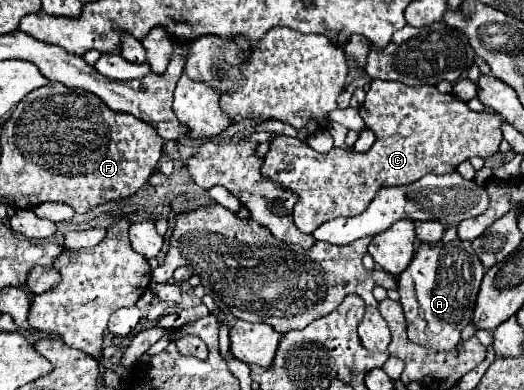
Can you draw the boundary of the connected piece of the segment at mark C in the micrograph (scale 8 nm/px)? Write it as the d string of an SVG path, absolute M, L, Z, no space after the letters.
M373 80L363 106L359 108L359 114L363 122L371 126L371 130L375 132L375 144L363 154L351 152L345 148L331 148L327 154L319 154L305 140L291 138L285 134L275 134L269 140L271 148L265 154L261 176L297 194L297 202L293 206L293 220L295 220L295 226L305 234L313 234L315 228L319 228L327 220L361 214L381 188L405 186L423 178L425 174L449 174L457 168L457 164L473 156L489 158L499 150L499 142L503 140L499 114L473 112L457 96L441 94L435 86L429 86L429 84L407 86L399 82Z

